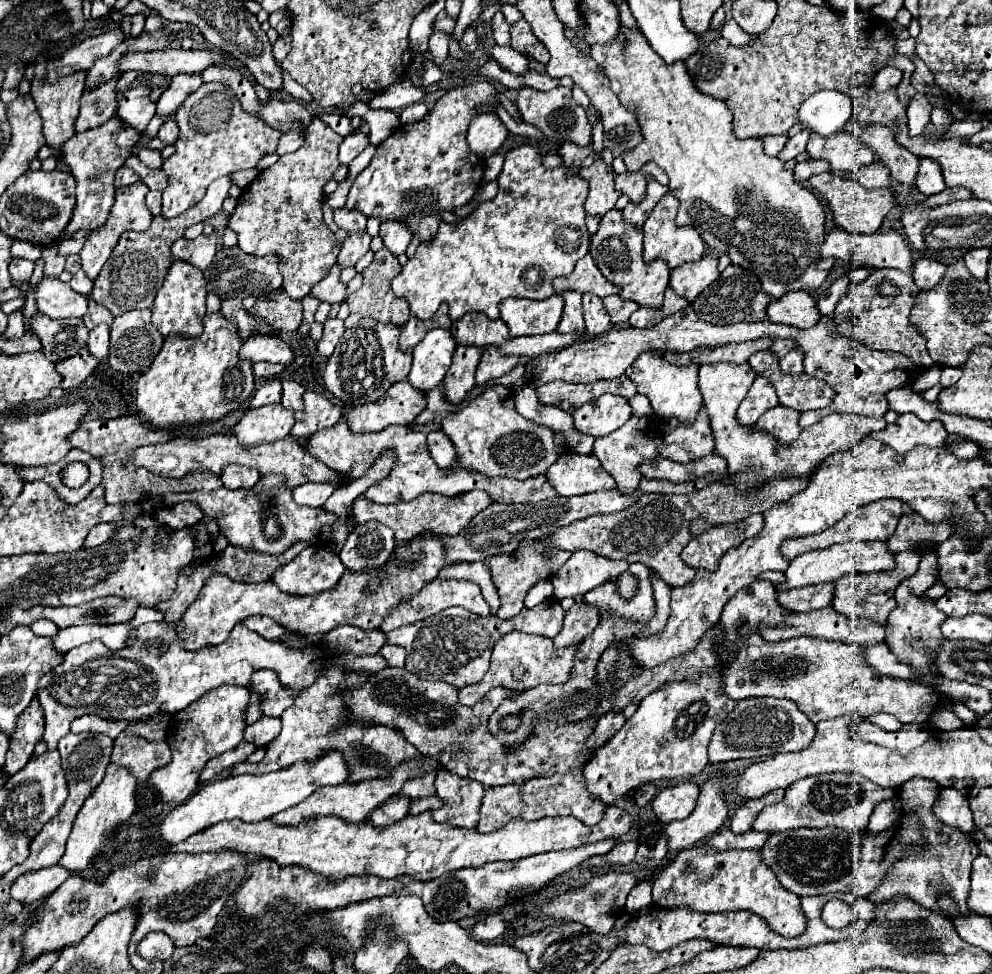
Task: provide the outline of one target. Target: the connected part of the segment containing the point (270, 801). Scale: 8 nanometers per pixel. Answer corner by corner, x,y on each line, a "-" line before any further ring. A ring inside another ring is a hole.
323,749
323,755
319,761
295,761
293,765
279,769
275,773
267,775
231,775
227,779
211,781
205,787
201,787
197,793
193,793
191,799
187,799
183,805
175,807
157,827
157,837
153,839
155,845
169,845
169,843
181,843
189,835
203,831
219,821
225,819
241,819
247,823
257,823
263,819
273,817
275,813
289,809
309,797
317,787
323,785
339,785
349,779
349,765
341,751
335,749

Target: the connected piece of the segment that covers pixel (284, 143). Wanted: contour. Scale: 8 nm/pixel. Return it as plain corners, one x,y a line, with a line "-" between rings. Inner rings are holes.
287,131
287,133
283,133
281,139
279,139
277,155
293,153
293,151
297,151
303,143
305,143
305,133
303,133
303,131

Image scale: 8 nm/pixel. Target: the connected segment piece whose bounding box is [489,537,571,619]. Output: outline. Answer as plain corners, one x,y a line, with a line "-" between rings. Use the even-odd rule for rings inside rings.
547,537
523,541
511,555
499,553
499,555
493,555
489,559
489,567
491,567
491,573
493,573
493,583
495,583
495,587
499,591
499,597
501,597
501,607
497,611
499,617
503,617
503,619
515,617
523,609
523,599
525,599
529,587
535,585
539,579
553,577
561,569
561,565
571,557
569,551
553,549
551,545
547,545
545,539

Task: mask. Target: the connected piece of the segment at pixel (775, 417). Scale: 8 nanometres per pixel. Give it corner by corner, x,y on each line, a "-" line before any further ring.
777,405
775,409
769,409
755,425
751,425
751,429
773,435
779,445
789,445
801,433
799,411

